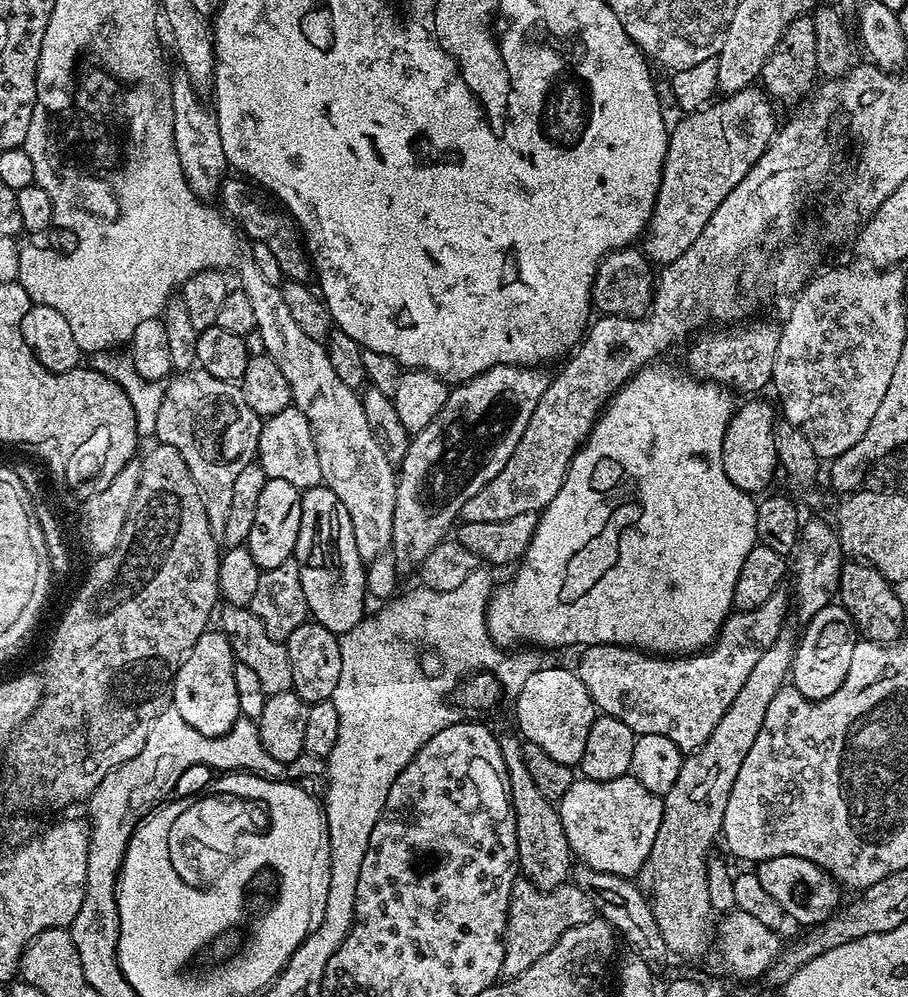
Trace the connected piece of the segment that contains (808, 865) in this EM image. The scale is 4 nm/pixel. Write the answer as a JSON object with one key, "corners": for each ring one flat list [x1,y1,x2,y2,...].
{"corners":[[795,855,774,856,767,862,759,863,756,873,762,886,786,910,788,916,796,920,797,925,809,928,813,924,821,924,837,911,841,903,842,890,836,878,810,859]]}

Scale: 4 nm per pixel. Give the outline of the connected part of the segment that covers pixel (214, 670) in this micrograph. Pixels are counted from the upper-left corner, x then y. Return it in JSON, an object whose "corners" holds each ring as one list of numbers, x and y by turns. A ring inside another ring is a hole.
{"corners":[[220,630,202,633,187,656,180,660,180,669,172,679,170,704,178,710,178,714,182,714,185,722,198,730,198,734,224,736,241,719,238,690,234,690,233,663,232,642]]}

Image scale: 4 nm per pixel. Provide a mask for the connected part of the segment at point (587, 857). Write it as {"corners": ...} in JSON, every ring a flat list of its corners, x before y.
{"corners":[[629,774,613,780,573,779,570,790,566,790,566,794,558,802,558,811,568,835,568,847,583,867,632,878,639,868,643,869,647,865,654,838,658,834,658,826,662,822,664,806,661,797,646,790,642,782]]}

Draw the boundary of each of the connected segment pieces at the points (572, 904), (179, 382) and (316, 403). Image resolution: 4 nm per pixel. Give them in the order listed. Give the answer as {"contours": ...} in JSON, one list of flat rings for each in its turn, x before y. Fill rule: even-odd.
{"contours":[[[527,878,516,879,512,883,512,897,508,903,500,980,518,978,518,974,530,970,530,966,534,966,534,962,538,962,538,958,542,958,542,954,546,954,546,950,566,934,566,930,574,930,574,926,582,926,597,916,596,904,575,882,560,884,547,892]],[[202,370,177,371,164,386,158,400,160,409,156,412,157,437,155,439,161,444,174,446,174,450,182,454,186,466,190,466,190,474,204,499,212,535,220,538,223,534,223,527,226,525,230,502,233,500,234,482,237,481,238,474,256,460,262,417,247,405,239,383,214,378]],[[251,254,245,255,239,261,239,268,238,284,243,288,246,298,250,298,250,306,254,306,256,332,264,343,263,351,278,364,279,369,286,376,292,391,292,404,303,412,310,422,312,433,316,435,321,481,330,490,334,490,342,506,346,506,346,514,350,514,350,526,354,530,354,542,358,546,358,554,366,562,379,560,385,555,384,551,387,553,392,547,397,469,388,453,384,452,380,443,376,441,376,434,372,431,364,413,364,401,358,395,357,389,346,386,346,383,338,378,337,371,331,366,327,347,321,341,310,338,310,334,305,334,302,326,298,326,294,318,290,318,290,310,286,310,284,305,283,291,277,285,266,282,266,278,262,278,262,273,254,264]]]}

